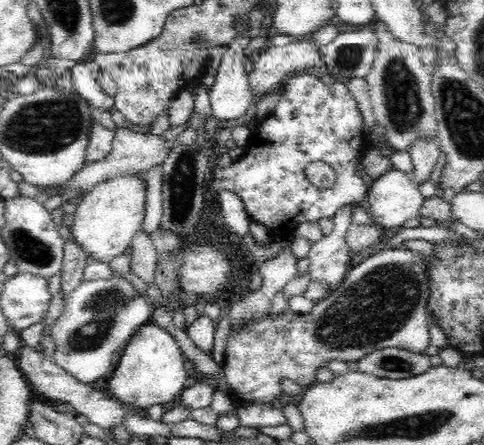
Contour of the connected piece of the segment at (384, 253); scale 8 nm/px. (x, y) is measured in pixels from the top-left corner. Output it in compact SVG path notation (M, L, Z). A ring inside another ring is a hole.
M379 247L377 248L377 253L369 256L367 259L362 260L359 264L351 266L348 272L345 275L345 278L341 282L341 285L326 296L324 299L321 299L312 307L310 313L297 314L292 312L290 309L279 314L274 314L271 311L268 311L266 315L254 319L252 323L246 323L244 327L233 327L230 323L230 333L227 340L227 350L225 361L222 363L222 369L224 372L224 378L221 382L221 385L229 393L229 397L234 401L240 401L241 405L252 403L252 404L271 404L278 399L284 399L284 394L281 391L280 382L282 378L288 378L294 383L298 383L300 387L310 387L312 383L316 382L316 370L318 367L328 367L328 361L333 359L338 359L348 363L349 361L358 361L362 359L365 355L368 355L368 352L382 349L385 347L396 347L400 349L405 349L412 351L414 353L424 354L426 347L430 345L430 334L428 332L428 290L429 290L429 276L428 276L428 260L424 258L424 255L420 254L416 250L411 250L407 247L402 248L386 248Z

